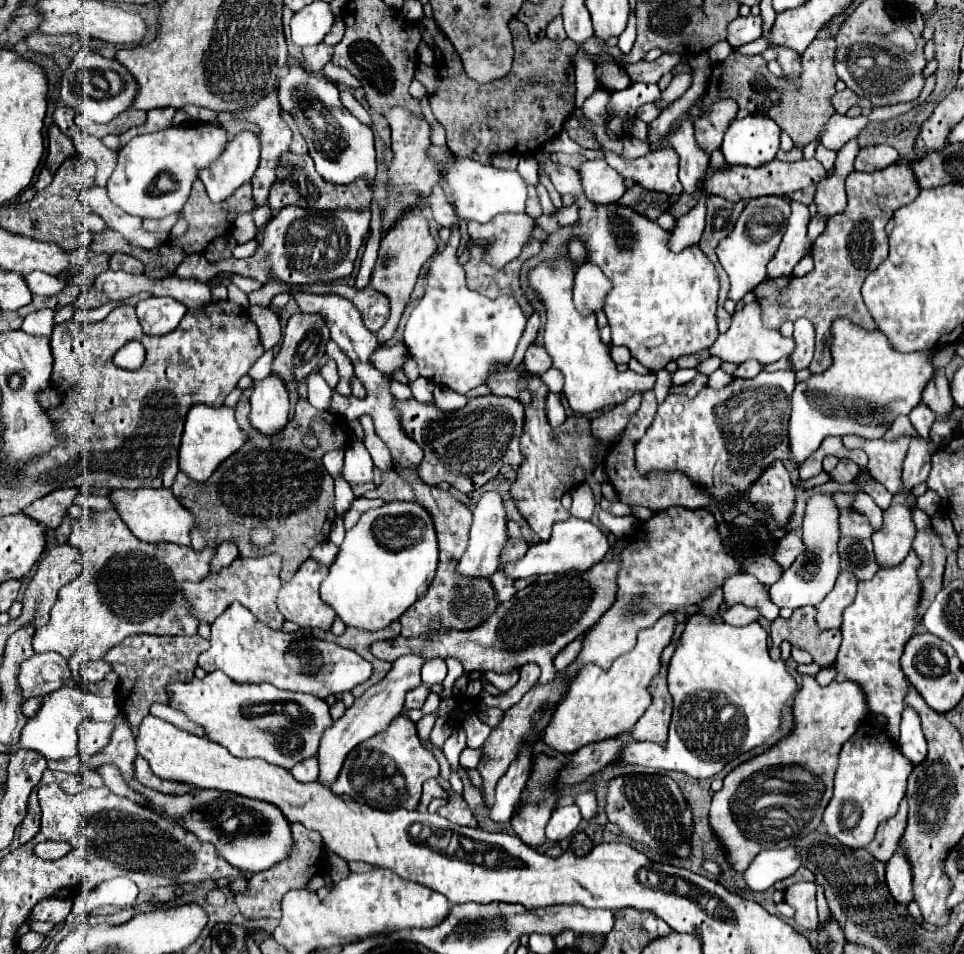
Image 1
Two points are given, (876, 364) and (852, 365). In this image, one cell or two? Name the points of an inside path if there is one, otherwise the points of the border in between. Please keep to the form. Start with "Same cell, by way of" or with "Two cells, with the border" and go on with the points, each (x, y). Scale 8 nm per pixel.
Same cell, by way of (864, 364)

